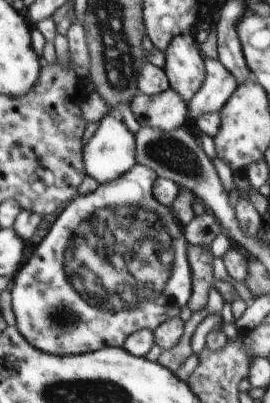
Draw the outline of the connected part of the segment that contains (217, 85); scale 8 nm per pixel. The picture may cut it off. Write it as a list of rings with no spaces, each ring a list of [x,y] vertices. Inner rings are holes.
[[[204,58],[206,78],[202,88],[188,103],[188,115],[197,119],[208,113],[218,113],[238,86],[236,78],[218,60]]]

